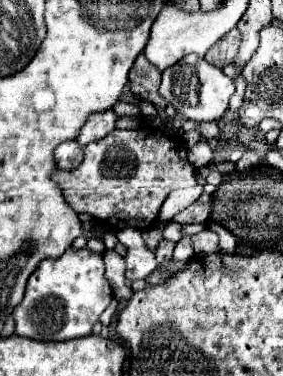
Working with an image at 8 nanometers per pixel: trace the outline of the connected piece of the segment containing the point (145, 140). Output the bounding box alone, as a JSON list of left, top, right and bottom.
[52,129,196,231]

